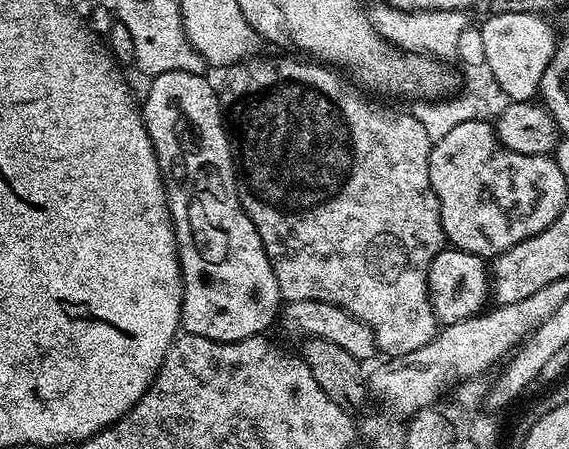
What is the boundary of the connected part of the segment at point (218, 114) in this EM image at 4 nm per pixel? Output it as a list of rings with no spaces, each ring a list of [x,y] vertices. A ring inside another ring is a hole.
[[[173,71],[161,73],[150,80],[151,88],[148,89],[147,96],[144,99],[142,96],[141,110],[143,112],[143,120],[145,121],[145,129],[153,141],[153,149],[157,153],[157,165],[161,169],[169,213],[175,226],[175,240],[179,246],[179,268],[183,278],[183,304],[181,305],[181,317],[179,318],[182,330],[186,334],[196,335],[197,337],[209,337],[213,341],[236,343],[245,337],[264,334],[268,330],[266,327],[274,319],[276,322],[277,316],[281,311],[281,300],[279,298],[279,290],[277,289],[277,277],[273,277],[273,269],[271,268],[269,257],[265,253],[265,245],[261,241],[253,221],[249,221],[249,217],[239,200],[239,185],[235,178],[236,162],[233,158],[233,143],[229,138],[228,128],[225,126],[225,112],[219,105],[219,91],[216,84],[214,87],[206,77],[206,74],[199,74],[197,72]]]

